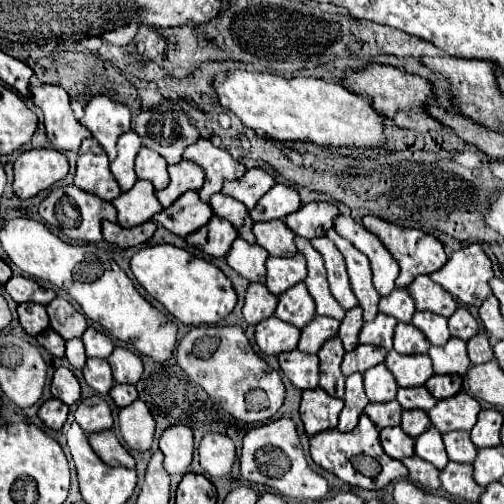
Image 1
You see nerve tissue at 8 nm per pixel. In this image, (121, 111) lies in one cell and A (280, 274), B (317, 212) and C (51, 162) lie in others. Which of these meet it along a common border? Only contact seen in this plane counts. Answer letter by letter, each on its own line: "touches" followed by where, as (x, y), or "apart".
A: apart
B: apart
C: apart

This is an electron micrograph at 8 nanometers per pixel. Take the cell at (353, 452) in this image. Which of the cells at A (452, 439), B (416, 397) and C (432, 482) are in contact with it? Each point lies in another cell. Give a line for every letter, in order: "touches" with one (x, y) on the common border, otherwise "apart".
A: apart
B: apart
C: touches (406, 468)

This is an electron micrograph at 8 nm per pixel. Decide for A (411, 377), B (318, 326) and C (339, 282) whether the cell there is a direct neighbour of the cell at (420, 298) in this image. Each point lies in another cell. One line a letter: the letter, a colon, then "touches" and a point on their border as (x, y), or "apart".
A: apart
B: apart
C: apart

